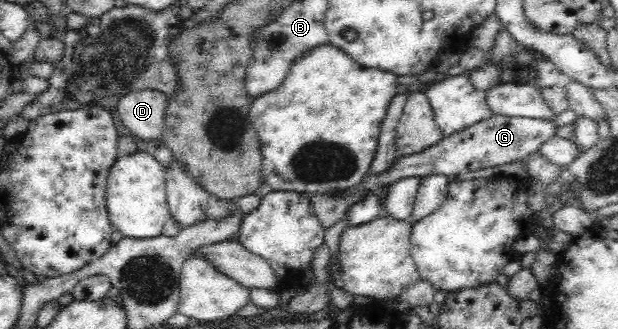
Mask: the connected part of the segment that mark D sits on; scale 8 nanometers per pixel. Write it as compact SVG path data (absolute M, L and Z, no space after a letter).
M129 91L115 107L123 126L141 140L162 138L167 96L161 91Z

